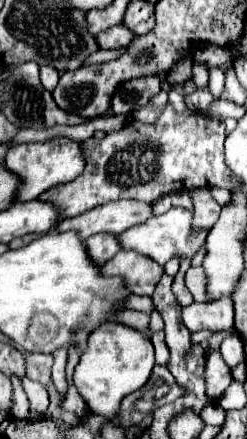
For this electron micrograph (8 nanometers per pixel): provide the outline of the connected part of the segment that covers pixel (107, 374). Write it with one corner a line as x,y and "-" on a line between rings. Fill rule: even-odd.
102,322
90,336
80,362
74,368
74,386
84,396
92,414
100,414
106,420
116,420
122,398
136,392
146,384
154,368
152,340
120,322

